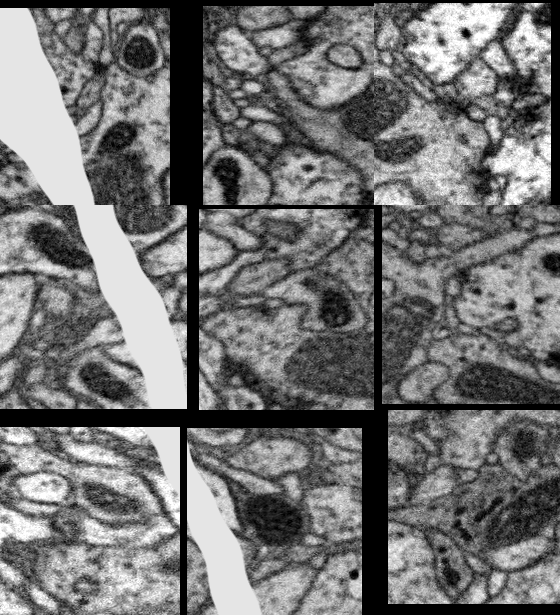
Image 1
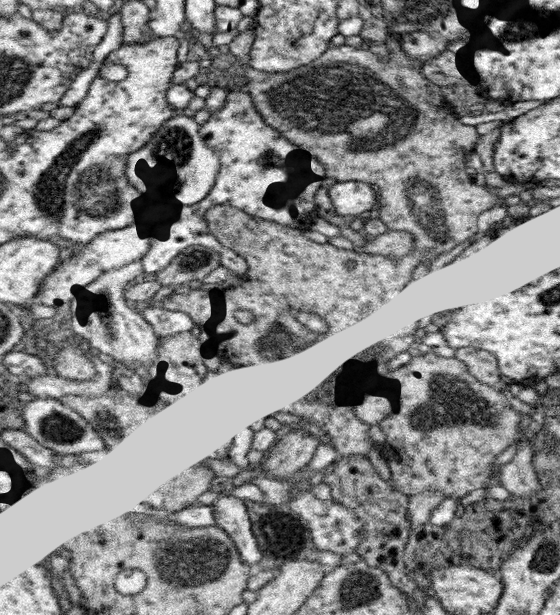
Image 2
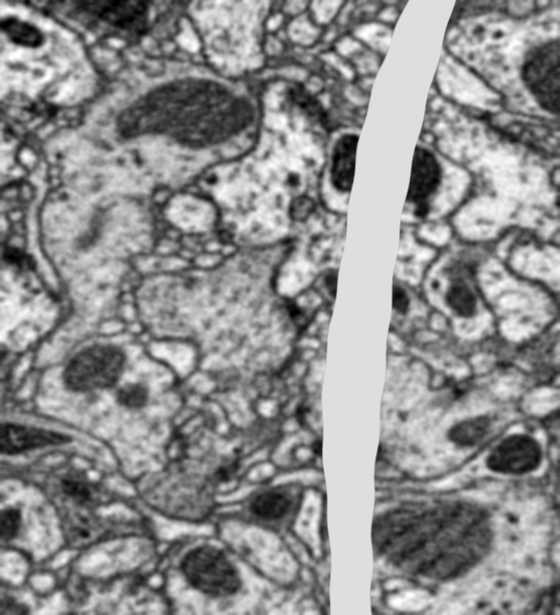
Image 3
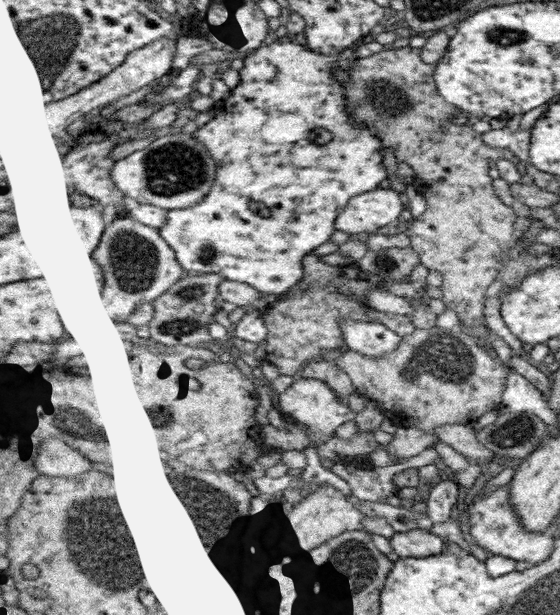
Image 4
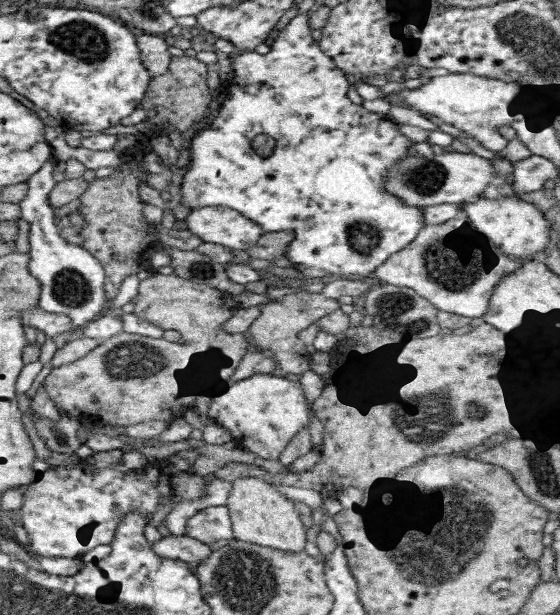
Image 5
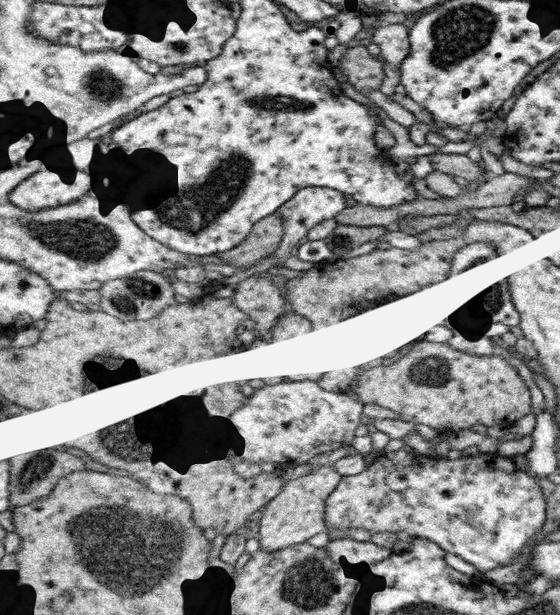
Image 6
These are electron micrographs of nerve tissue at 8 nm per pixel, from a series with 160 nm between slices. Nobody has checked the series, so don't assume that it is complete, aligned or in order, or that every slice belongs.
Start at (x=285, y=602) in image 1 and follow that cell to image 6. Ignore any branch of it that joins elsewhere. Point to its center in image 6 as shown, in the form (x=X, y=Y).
(x=295, y=514)

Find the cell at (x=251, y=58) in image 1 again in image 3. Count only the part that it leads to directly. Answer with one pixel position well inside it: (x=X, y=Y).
(x=322, y=7)

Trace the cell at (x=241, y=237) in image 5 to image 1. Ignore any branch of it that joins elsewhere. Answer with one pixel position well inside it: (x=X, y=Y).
(x=395, y=201)

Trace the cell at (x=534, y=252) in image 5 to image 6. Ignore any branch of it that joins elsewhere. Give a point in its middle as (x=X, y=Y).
(x=48, y=189)

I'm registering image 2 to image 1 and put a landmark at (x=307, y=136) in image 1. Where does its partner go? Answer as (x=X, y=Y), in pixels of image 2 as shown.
(x=254, y=122)

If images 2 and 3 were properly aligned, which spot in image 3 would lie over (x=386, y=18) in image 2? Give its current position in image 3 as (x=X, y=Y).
(x=144, y=30)

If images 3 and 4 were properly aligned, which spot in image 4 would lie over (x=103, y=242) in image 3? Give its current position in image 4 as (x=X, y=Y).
(x=455, y=237)

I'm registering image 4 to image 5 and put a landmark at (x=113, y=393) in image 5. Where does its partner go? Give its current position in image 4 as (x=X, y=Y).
(x=456, y=389)

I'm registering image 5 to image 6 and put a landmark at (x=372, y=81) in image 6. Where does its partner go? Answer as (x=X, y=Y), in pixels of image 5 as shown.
(x=182, y=93)

